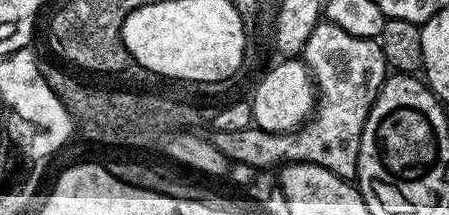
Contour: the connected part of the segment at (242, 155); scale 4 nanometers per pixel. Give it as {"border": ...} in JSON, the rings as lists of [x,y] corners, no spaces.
{"border":[[[320,20],[310,32],[309,39],[306,40],[302,51],[302,61],[308,67],[318,95],[314,113],[303,126],[289,130],[286,134],[271,134],[265,130],[257,130],[255,125],[247,126],[246,129],[238,132],[213,129],[210,141],[214,148],[228,159],[229,163],[251,166],[256,172],[268,170],[271,166],[280,168],[293,162],[309,162],[334,172],[342,179],[355,179],[362,128],[366,124],[366,116],[370,116],[370,108],[376,103],[376,98],[390,74],[390,65],[384,58],[383,48],[377,39],[350,36],[350,32],[338,28],[338,24]]]}

